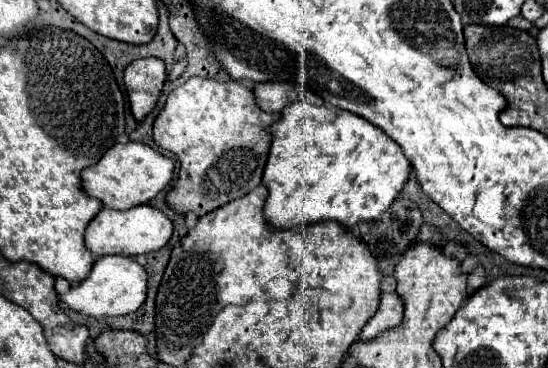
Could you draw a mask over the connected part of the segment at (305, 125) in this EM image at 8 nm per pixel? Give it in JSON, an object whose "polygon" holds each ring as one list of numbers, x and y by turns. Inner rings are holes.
{"polygon":[[294,102,282,110,282,120,276,122,270,132,272,146,262,180,270,192,264,216,274,228,292,228,320,220,338,220,354,228,360,220,372,220,380,216,380,212,386,212,408,182,412,164,400,146,362,116,352,116,352,112,344,112,342,108]]}

